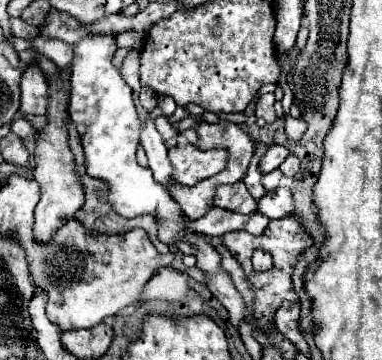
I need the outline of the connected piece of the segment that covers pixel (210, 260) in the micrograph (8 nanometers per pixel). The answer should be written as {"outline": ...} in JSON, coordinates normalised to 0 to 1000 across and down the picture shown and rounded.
{"outline":[[[298,92],[233,97],[191,125],[196,153],[186,175],[186,336],[196,342],[212,381],[228,481],[280,514],[285,564],[306,586],[306,597],[348,608],[385,592],[411,614],[411,647],[421,675],[463,681],[469,669],[490,669],[516,692],[510,742],[537,758],[542,803],[594,858],[605,903],[626,914],[626,903],[641,892],[647,853],[631,814],[615,803],[605,764],[579,742],[579,708],[531,653],[500,642],[484,625],[484,586],[448,553],[432,519],[421,519],[421,508],[401,497],[390,464],[369,464],[353,442],[353,419],[364,408],[369,331],[353,308],[343,242],[322,225],[312,192],[291,175],[306,142],[301,103]]]}

